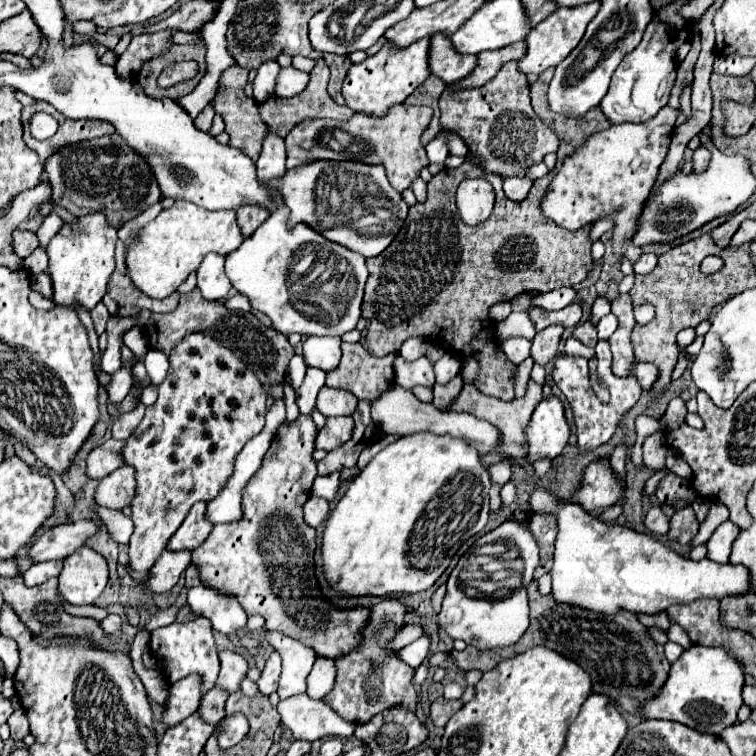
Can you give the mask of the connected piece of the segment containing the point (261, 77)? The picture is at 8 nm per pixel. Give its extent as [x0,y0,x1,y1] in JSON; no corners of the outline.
[252,60,280,104]

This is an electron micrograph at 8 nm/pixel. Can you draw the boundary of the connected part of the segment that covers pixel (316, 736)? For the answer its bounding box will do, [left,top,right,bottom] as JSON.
[278,693,356,740]

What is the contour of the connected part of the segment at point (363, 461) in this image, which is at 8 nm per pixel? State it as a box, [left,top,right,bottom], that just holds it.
[358,436,400,470]

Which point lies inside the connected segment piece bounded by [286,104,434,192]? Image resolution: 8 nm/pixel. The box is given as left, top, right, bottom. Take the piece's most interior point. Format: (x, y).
(395, 141)

